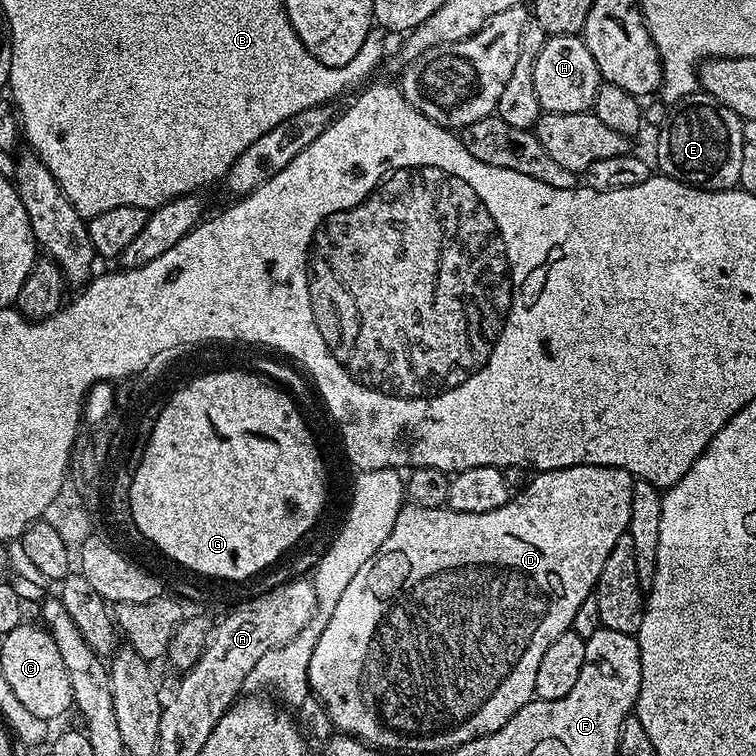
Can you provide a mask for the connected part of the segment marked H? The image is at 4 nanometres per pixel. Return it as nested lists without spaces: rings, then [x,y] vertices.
[[[548,36],[542,46],[542,54],[538,54],[538,62],[534,62],[534,90],[538,94],[538,102],[541,109],[546,112],[587,112],[592,107],[594,98],[598,94],[601,86],[600,71],[594,62],[594,54],[590,54],[590,50],[586,46],[586,42],[580,36]]]

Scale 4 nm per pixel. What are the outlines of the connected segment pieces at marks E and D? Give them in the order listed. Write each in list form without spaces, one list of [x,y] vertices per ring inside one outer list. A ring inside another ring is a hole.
[[[702,90],[685,96],[673,108],[676,109],[667,113],[659,129],[655,167],[665,176],[695,188],[706,188],[709,192],[737,187],[742,174],[745,146],[742,134],[744,121],[740,115]]]
[[[575,464],[569,468],[535,473],[529,483],[508,499],[506,506],[498,506],[498,510],[462,514],[447,506],[427,508],[405,502],[394,522],[394,530],[390,530],[390,538],[382,542],[375,558],[366,561],[362,570],[354,574],[350,586],[342,590],[342,598],[338,598],[334,614],[330,614],[330,622],[326,622],[326,630],[322,630],[318,646],[314,646],[314,654],[310,654],[308,687],[311,695],[320,701],[341,733],[363,740],[373,748],[389,748],[392,752],[444,754],[449,748],[457,748],[506,726],[506,722],[510,722],[510,718],[514,718],[522,706],[533,700],[534,674],[538,674],[538,662],[542,662],[546,646],[550,646],[558,634],[571,629],[578,606],[582,606],[582,602],[595,593],[598,574],[602,574],[602,566],[606,566],[606,558],[610,558],[614,542],[626,535],[633,483],[633,476],[621,468]]]

